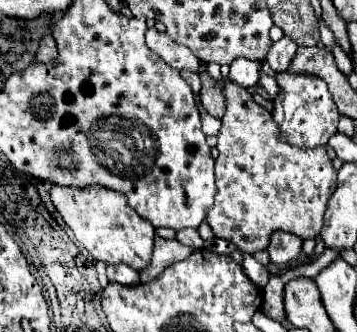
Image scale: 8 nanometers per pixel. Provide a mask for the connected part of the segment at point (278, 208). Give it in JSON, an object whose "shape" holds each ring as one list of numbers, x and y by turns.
{"shape":[[227,79,223,95,229,105,217,135,217,193,205,221,217,237,231,239,247,253,265,249,271,231,277,229,293,231,301,239,313,239,323,227,323,213,337,185,337,173,326,148,297,149,279,141,271,113,257,105,245,87]]}

